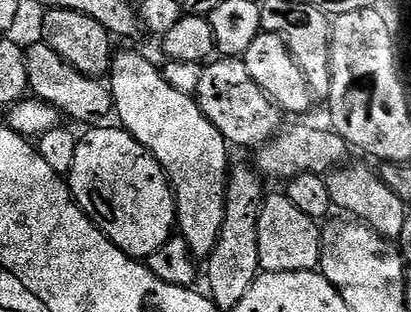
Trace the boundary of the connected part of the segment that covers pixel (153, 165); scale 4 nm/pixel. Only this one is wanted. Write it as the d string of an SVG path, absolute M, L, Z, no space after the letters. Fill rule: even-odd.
M107 124L96 125L91 128L96 130L89 131L84 138L82 135L77 141L77 152L73 156L73 168L69 175L71 197L99 231L117 248L121 248L121 252L136 260L146 260L176 233L175 193L171 191L167 173L159 161L128 130L118 125L103 125Z

